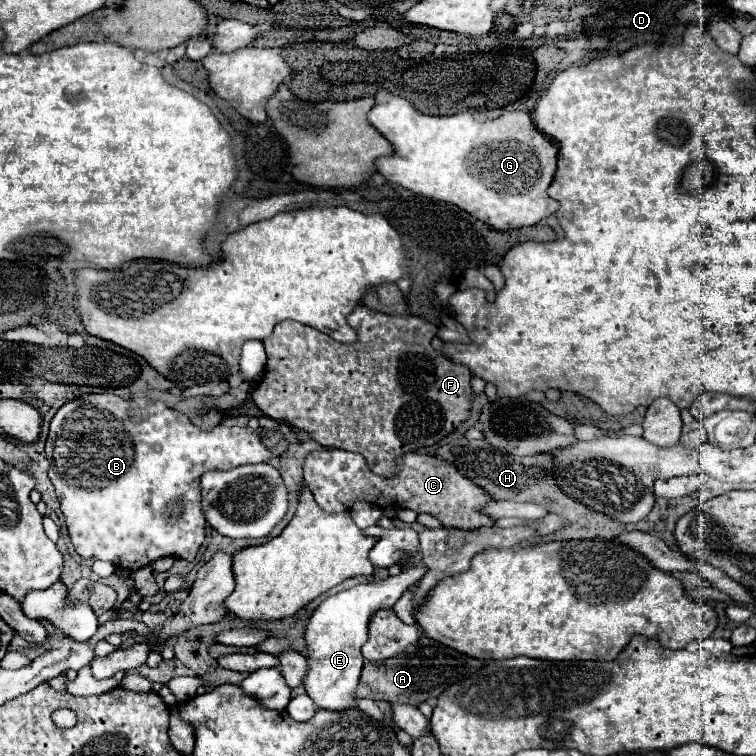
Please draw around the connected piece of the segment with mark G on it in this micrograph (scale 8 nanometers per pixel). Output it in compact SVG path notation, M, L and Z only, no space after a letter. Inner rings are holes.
M393 96L389 102L373 106L367 122L393 146L391 156L375 160L375 170L391 184L401 184L431 200L455 204L497 230L535 226L559 208L547 196L547 188L555 176L557 146L535 128L529 112L511 110L497 120L477 122L469 112L427 116L415 110L405 98ZM509 132L521 142L489 142L505 140Z

